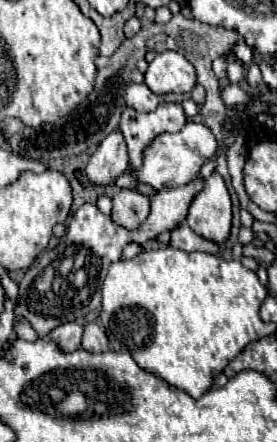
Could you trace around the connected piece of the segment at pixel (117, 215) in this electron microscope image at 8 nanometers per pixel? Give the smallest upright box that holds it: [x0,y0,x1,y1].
[112,189,150,229]

